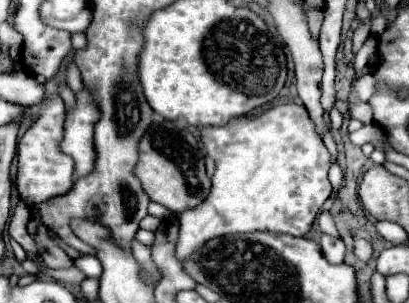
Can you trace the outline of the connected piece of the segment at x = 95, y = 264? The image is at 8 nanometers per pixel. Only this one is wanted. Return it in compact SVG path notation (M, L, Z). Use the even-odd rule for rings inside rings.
M81 256L81 260L75 260L75 266L79 266L91 278L99 278L103 274L103 266L95 256Z

